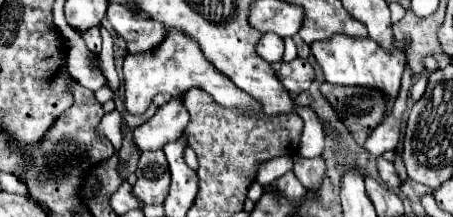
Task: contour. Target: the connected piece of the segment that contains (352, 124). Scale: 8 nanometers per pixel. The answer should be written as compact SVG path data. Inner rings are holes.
M322 82L320 90L344 120L354 140L364 146L374 126L382 122L388 98L370 86L334 86L330 82Z

